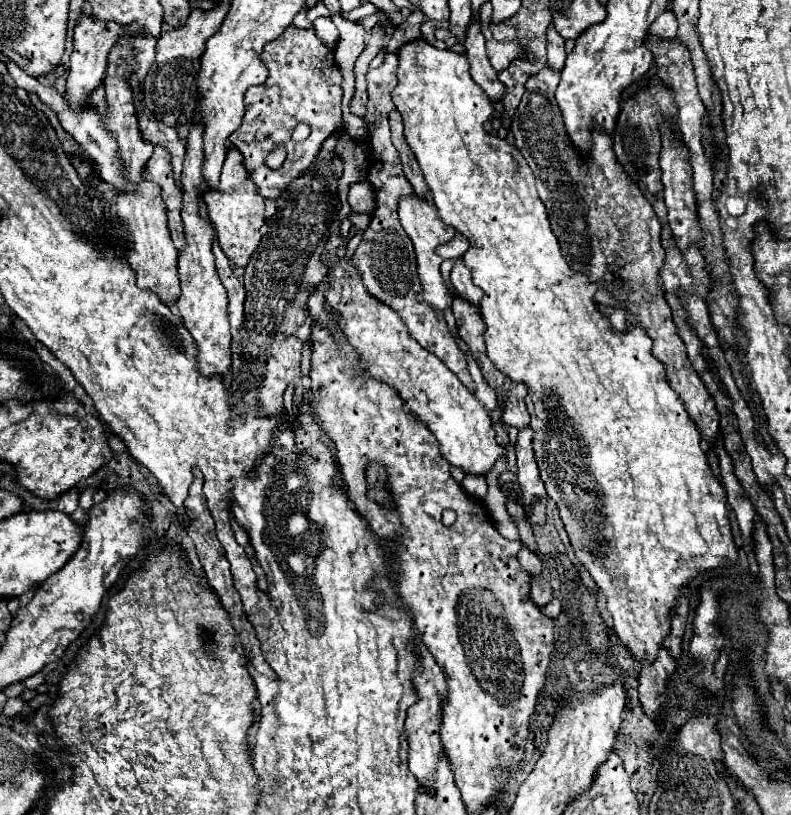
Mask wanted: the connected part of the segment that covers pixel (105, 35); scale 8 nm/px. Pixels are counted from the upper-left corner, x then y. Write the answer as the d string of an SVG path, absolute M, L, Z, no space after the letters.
M81 13L79 21L75 25L75 37L73 37L73 53L71 53L71 63L69 63L69 77L67 77L67 101L71 107L85 107L87 95L103 81L105 71L107 71L107 59L109 51L119 43L121 37L135 37L141 31L141 25L131 23L131 25L119 25L115 21L103 21L93 15Z

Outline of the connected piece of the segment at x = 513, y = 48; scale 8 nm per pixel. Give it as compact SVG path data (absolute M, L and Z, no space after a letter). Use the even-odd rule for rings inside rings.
M495 39L487 41L487 55L493 61L493 67L497 71L503 71L513 59L525 57L523 49L517 45L517 41L508 41L506 43L498 42Z

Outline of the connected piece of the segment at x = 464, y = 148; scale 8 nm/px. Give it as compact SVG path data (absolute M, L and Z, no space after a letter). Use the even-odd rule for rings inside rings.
M413 39L413 41L407 41L405 45L399 47L397 57L399 57L399 67L397 67L399 83L393 89L391 97L393 97L397 111L403 117L407 145L411 147L411 151L415 153L419 165L421 165L421 173L425 175L425 181L431 189L439 217L447 225L455 227L461 235L465 235L471 243L471 247L463 255L463 263L471 269L473 283L485 291L485 297L481 299L481 317L487 325L487 333L485 333L487 355L499 371L503 371L514 381L527 385L529 393L525 397L525 405L527 405L529 415L531 415L535 459L537 459L537 465L541 471L541 479L547 487L547 493L555 501L555 505L559 507L559 515L561 515L565 531L571 539L575 555L589 572L597 587L601 589L601 593L606 596L607 609L613 617L613 629L615 629L617 637L629 647L633 657L639 659L641 663L647 659L653 661L657 649L661 647L663 637L669 633L669 613L677 603L681 585L689 583L699 571L715 569L721 565L733 565L737 561L737 549L735 549L731 529L729 529L725 489L717 481L717 477L713 475L709 461L707 461L707 455L701 449L701 435L699 435L699 429L695 427L695 421L689 417L681 397L671 389L671 385L667 381L665 365L651 353L653 341L647 335L647 331L639 325L635 325L631 331L613 329L609 317L599 311L599 303L595 301L595 293L605 287L605 281L601 279L601 281L593 283L593 281L589 281L587 275L575 273L569 267L569 263L561 255L561 247L557 243L557 237L551 231L551 223L549 223L545 205L537 195L535 177L531 173L531 167L527 165L527 161L523 159L519 149L515 149L515 145L511 145L507 139L501 139L497 135L489 135L485 131L483 125L491 119L491 115L495 113L495 107L493 107L491 99L483 93L483 89L479 89L479 85L475 85L475 81L471 79L467 55L455 53L451 49L433 47L431 43L427 43L423 39ZM551 419L555 419L559 425L549 425Z

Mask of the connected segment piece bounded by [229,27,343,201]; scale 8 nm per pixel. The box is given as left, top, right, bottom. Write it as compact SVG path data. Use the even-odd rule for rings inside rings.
M289 27L279 39L263 47L261 61L269 69L269 77L263 85L247 89L243 123L231 133L229 141L245 157L249 179L255 183L259 195L265 201L277 201L283 195L283 189L309 169L321 143L341 125L343 77L337 63L327 57L327 49L323 49L323 43L313 29ZM299 123L311 127L311 135L301 145L291 141L291 133ZM277 145L285 145L287 161L279 169L269 169L265 159Z

